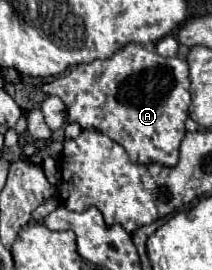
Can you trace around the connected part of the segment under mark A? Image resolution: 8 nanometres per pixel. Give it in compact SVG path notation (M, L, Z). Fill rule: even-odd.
M128 43L112 57L104 61L82 63L70 69L64 75L42 85L42 91L50 95L58 95L68 113L68 121L78 123L80 127L94 127L120 143L128 157L134 163L162 163L176 165L178 163L178 147L182 137L186 135L184 121L188 119L190 105L190 81L188 81L188 65L178 57L162 57L156 51L148 51L138 43Z

